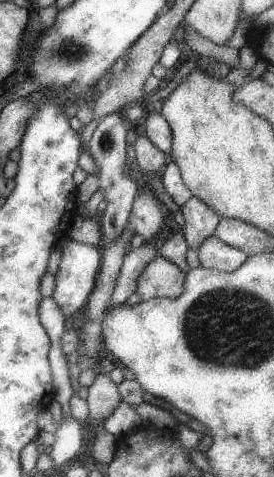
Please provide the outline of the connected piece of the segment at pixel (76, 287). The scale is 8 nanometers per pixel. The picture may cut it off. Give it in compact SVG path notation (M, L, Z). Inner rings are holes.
M71 240L62 249L52 299L61 307L66 319L77 313L87 303L89 293L94 292L99 265L102 265L99 247Z

